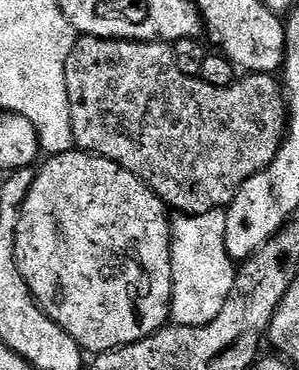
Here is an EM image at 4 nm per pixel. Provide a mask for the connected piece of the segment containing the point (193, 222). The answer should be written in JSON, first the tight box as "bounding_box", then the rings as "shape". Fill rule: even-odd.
{"bounding_box":[170,209,236,326],"shape":[[[213,209],[204,215],[178,215],[170,223],[170,250],[172,251],[172,283],[174,294],[170,300],[171,322],[180,326],[204,326],[220,315],[234,286],[236,262],[226,250],[226,215]]]}

